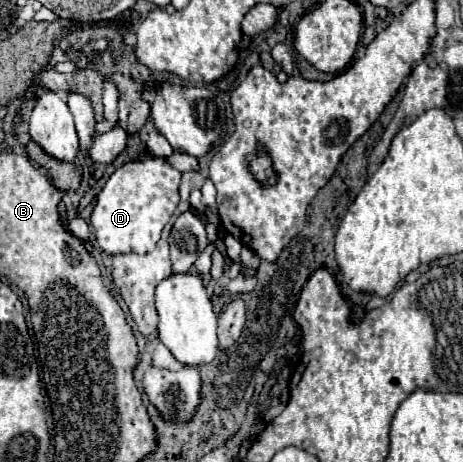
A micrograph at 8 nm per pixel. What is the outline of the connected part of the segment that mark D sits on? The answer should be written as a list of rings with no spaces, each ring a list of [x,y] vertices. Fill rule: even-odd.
[[[147,158],[141,162],[127,162],[117,168],[99,196],[91,212],[91,228],[97,246],[107,254],[135,252],[147,254],[155,248],[161,232],[179,204],[181,172],[169,166],[163,158]]]

